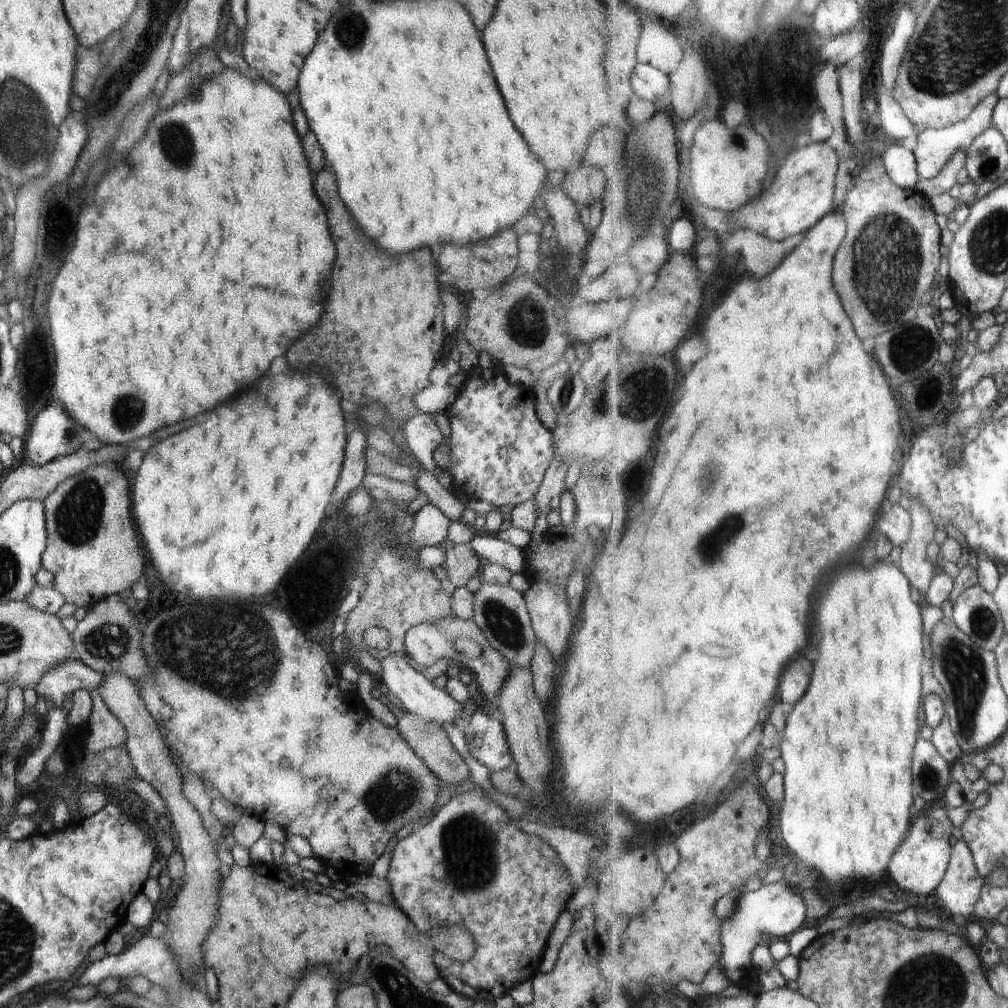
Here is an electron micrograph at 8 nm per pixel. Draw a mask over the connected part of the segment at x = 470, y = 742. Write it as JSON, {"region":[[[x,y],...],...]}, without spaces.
{"region":[[[471,711],[462,730],[468,752],[491,772],[507,769],[513,760],[506,742],[503,724],[492,717]]]}

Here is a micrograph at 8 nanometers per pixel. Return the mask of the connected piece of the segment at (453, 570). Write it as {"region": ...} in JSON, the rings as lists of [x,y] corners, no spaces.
{"region":[[[454,545],[445,551],[445,563],[448,579],[456,588],[466,586],[470,578],[480,577],[483,561],[470,545]]]}

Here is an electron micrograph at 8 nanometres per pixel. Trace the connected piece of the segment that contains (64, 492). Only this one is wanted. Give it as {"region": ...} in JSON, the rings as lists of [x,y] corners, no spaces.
{"region":[[[114,463],[88,467],[80,474],[61,482],[44,500],[47,545],[42,553],[41,566],[54,575],[56,588],[66,603],[88,610],[104,597],[119,595],[131,588],[144,572],[144,556],[140,538],[130,514],[130,482],[124,468]]]}

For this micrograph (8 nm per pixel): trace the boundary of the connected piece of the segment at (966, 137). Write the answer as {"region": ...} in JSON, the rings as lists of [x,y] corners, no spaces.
{"region":[[[998,93],[991,94],[978,105],[972,116],[957,125],[946,127],[945,129],[929,128],[919,134],[918,144],[915,153],[918,159],[918,168],[921,177],[929,179],[936,178],[952,161],[955,156],[962,151],[968,152],[969,148],[976,142],[976,139],[984,134],[995,124],[995,110],[1001,101]]]}

